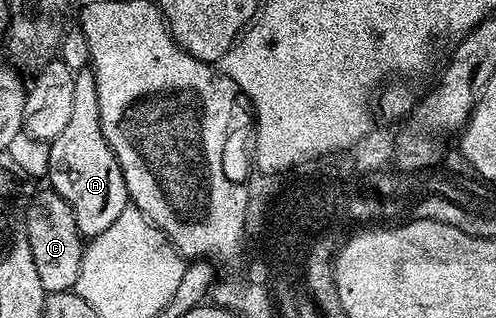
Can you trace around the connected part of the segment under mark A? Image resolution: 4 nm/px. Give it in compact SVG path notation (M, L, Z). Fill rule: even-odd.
M90 69L79 70L73 84L73 113L69 124L48 145L48 172L46 181L73 208L77 228L84 239L90 240L105 232L121 212L128 209L129 199L125 188L125 176L117 164L117 156L109 148L101 132L101 120L97 108L95 76Z

